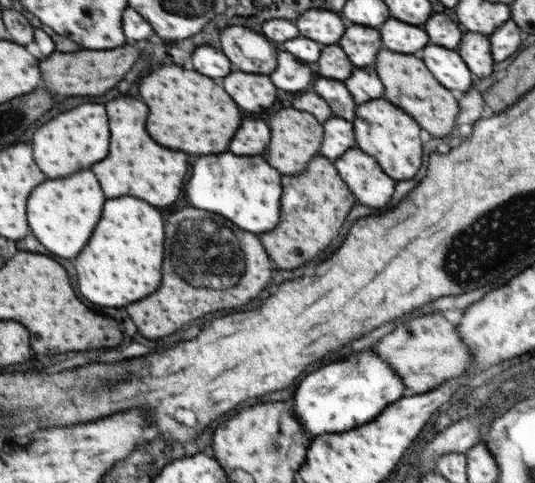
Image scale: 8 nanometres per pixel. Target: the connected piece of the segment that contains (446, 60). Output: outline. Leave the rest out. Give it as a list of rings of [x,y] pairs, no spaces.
[[[428,45],[422,49],[422,61],[446,89],[462,91],[460,95],[463,95],[474,84],[469,67],[466,67],[466,63],[456,51]]]

